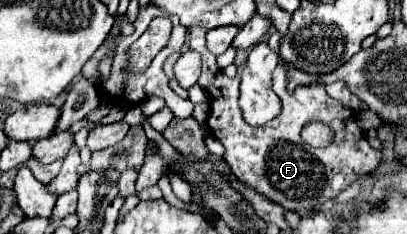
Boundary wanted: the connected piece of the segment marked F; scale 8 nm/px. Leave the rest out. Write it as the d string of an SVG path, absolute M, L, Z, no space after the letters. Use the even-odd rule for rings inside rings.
M191 26L187 28L187 32L189 46L197 50L203 60L203 74L199 78L199 84L207 90L211 100L207 126L211 134L225 146L223 158L233 168L233 174L239 180L245 180L245 184L253 184L253 188L265 192L269 200L277 200L277 204L281 204L285 210L307 212L319 208L321 202L341 194L355 180L355 176L363 176L365 172L373 172L373 168L377 168L377 164L381 162L381 152L371 148L363 136L355 140L355 132L363 130L357 126L355 120L349 118L353 116L353 112L325 92L323 80L317 80L311 86L297 86L293 92L289 92L289 76L283 64L277 64L277 68L273 70L273 88L283 102L281 116L259 128L249 126L239 110L240 78L227 78L223 70L217 68L215 56L205 46L205 28ZM309 120L321 120L329 124L335 130L335 142L327 148L311 148L303 144L301 128Z

